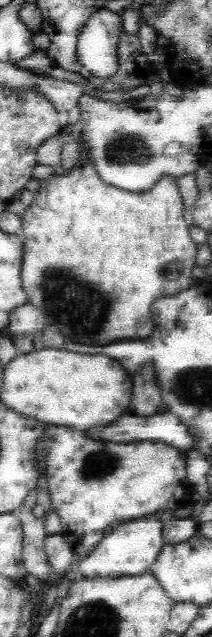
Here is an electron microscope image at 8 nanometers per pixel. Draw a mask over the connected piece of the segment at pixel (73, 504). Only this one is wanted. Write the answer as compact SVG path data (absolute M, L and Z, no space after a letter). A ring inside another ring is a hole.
M44 424L40 434L29 448L35 480L44 480L49 494L50 513L60 517L62 542L70 548L78 564L94 552L106 536L106 528L136 520L146 514L175 510L185 503L184 498L193 489L186 478L186 451L181 451L160 442L133 440L118 442L92 437L88 431L69 426Z

